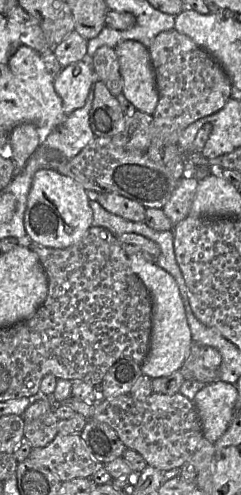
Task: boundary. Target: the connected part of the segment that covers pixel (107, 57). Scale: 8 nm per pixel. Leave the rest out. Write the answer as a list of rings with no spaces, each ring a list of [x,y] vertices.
[[[98,48],[92,57],[92,67],[96,77],[106,85],[112,95],[117,97],[123,92],[123,78],[115,48]]]

